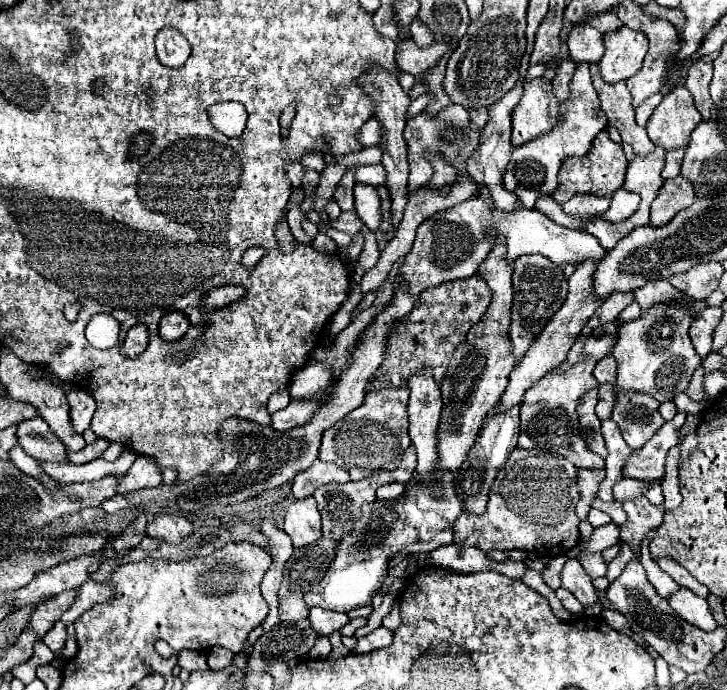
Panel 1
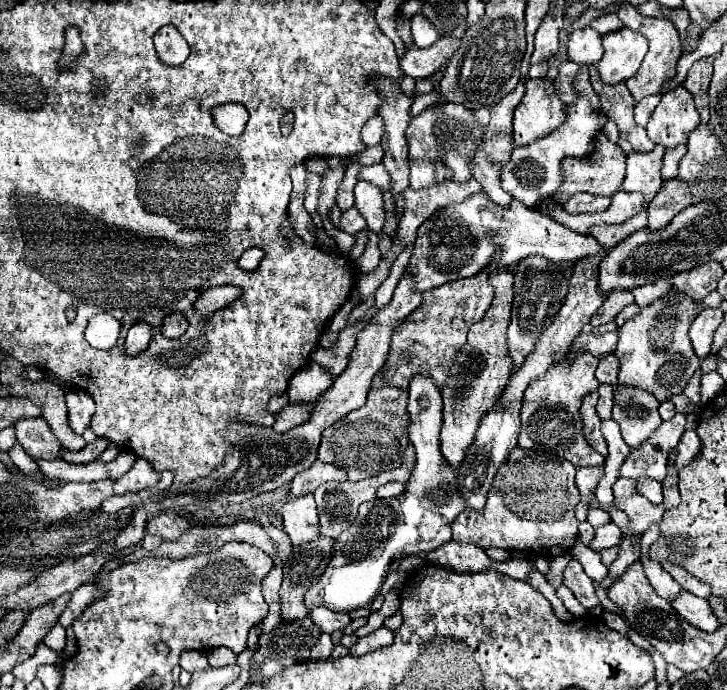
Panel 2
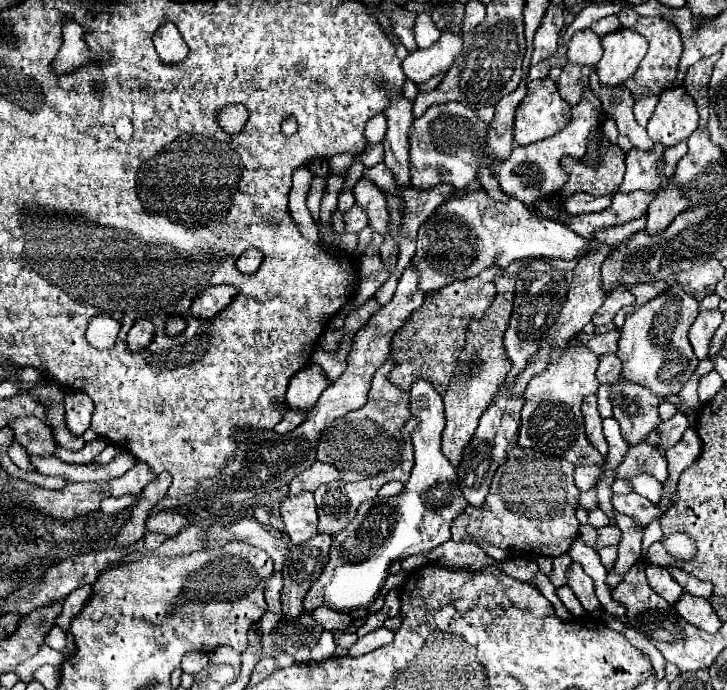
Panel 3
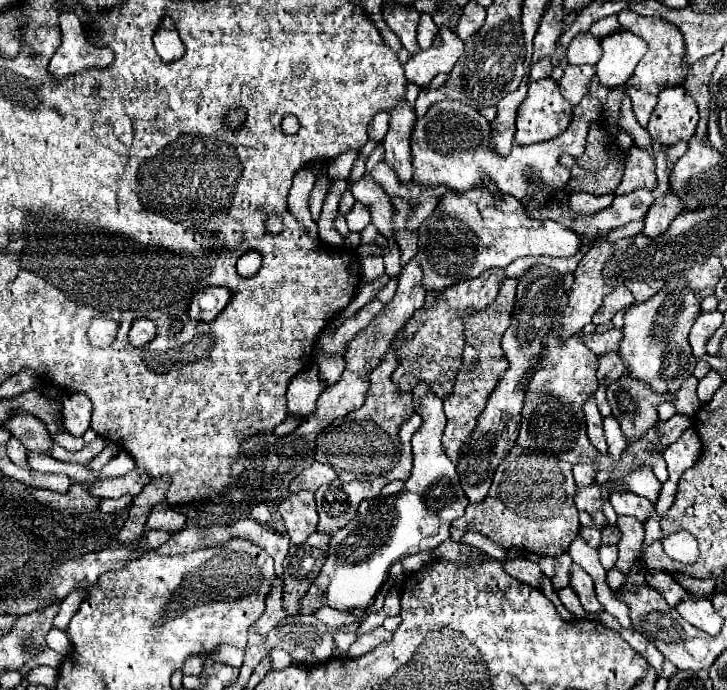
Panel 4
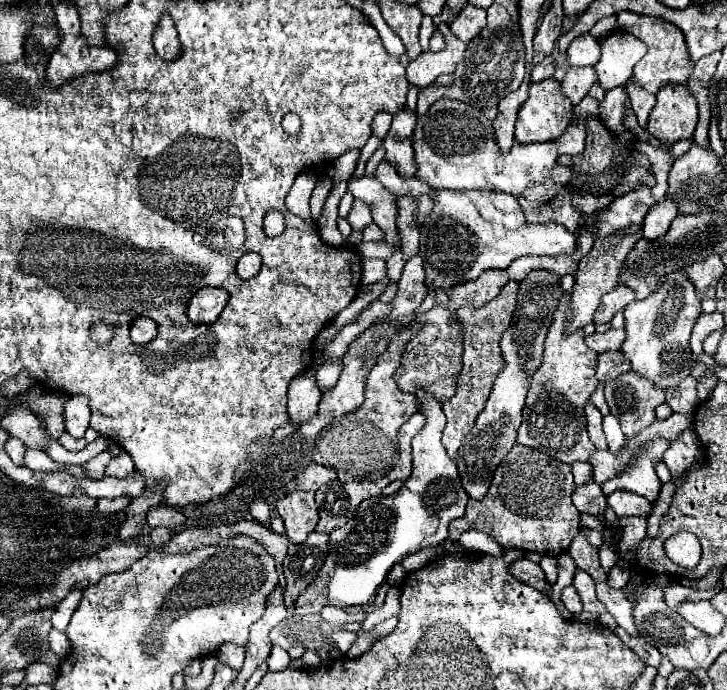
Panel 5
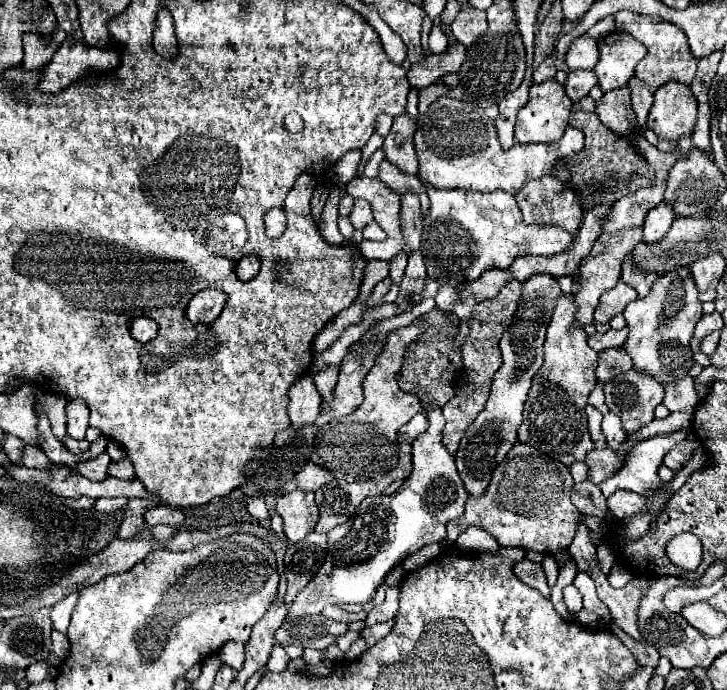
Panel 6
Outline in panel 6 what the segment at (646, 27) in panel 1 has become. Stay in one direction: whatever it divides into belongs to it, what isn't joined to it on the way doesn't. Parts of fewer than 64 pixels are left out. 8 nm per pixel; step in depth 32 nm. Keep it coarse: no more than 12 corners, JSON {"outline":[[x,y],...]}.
{"outline":[[620,10],[616,28],[648,48],[636,76],[652,92],[694,80],[686,34],[662,18]]}

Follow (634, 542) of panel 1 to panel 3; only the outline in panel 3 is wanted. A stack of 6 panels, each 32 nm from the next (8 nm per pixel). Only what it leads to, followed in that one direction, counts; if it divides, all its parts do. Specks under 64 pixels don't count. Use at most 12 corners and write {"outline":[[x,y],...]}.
{"outline":[[614,494],[614,510],[632,516],[640,528],[660,516],[648,498]]}

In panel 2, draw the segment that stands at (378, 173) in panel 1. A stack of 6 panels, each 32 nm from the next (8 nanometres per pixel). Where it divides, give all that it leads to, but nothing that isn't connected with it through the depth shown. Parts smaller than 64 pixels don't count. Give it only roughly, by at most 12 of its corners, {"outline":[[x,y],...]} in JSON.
{"outline":[[382,162],[364,166],[360,180],[392,190],[390,174]]}

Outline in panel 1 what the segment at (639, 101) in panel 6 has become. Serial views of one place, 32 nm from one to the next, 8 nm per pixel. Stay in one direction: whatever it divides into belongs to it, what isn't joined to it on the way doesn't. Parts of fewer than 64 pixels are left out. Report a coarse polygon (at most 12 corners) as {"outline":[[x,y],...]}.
{"outline":[[662,94],[646,98],[636,108],[636,122],[646,126]]}

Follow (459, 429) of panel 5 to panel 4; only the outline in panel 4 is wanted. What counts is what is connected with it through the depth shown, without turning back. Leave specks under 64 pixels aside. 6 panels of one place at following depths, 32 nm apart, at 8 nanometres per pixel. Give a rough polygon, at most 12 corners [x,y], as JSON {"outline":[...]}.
{"outline":[[516,280],[464,312],[466,348],[442,446],[452,462],[508,362],[500,348]]}

